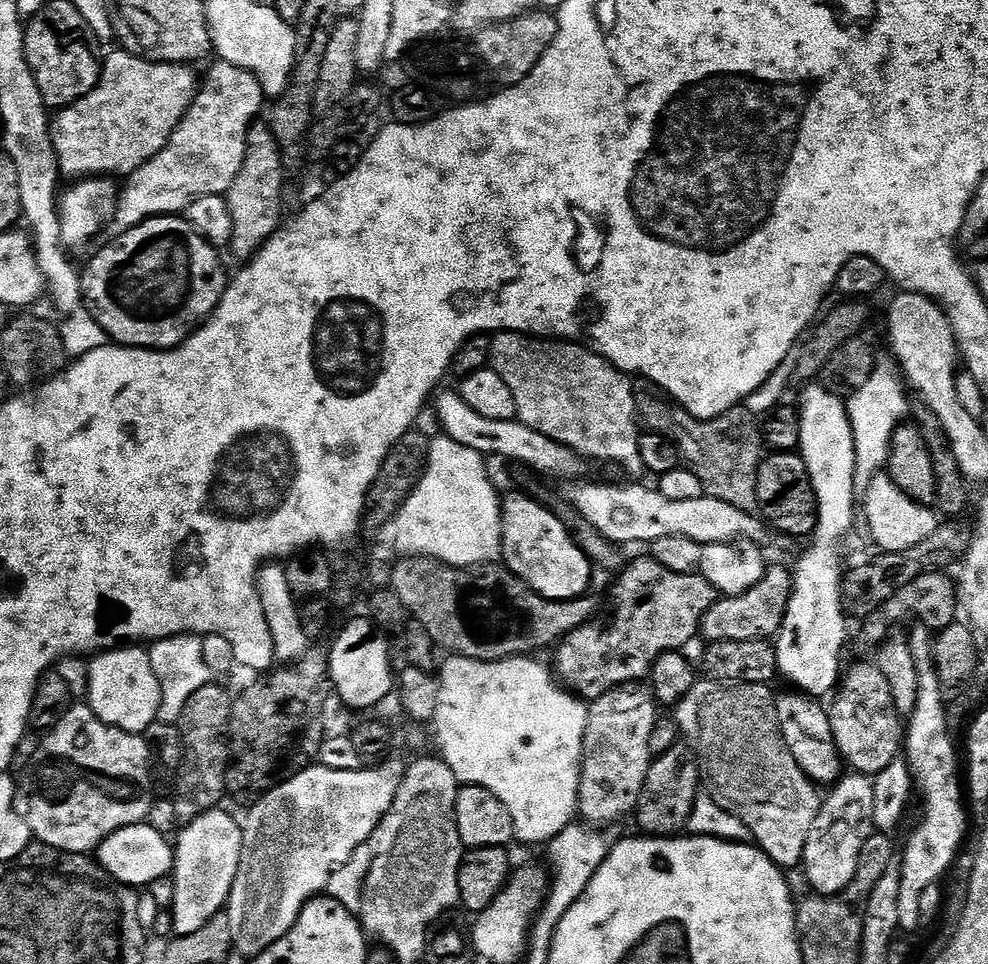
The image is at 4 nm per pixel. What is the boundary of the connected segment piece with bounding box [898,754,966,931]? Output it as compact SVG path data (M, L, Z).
M905 754L910 777L918 792L921 792L927 808L930 810L926 816L928 820L922 821L909 836L900 869L898 922L901 931L914 930L921 927L918 914L919 898L926 887L937 883L949 871L961 848L962 840L966 834L966 814L955 788L956 766L958 756L912 756Z

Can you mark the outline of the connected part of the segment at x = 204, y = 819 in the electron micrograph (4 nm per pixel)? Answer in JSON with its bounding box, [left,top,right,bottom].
[170,810,244,936]

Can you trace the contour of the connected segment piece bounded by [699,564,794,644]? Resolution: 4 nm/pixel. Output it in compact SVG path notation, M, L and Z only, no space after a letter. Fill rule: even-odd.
M776 564L765 567L764 576L750 590L737 596L725 596L717 599L700 623L699 635L705 636L705 641L714 644L730 642L750 642L751 640L768 640L779 632L788 603L792 597L792 578L794 572L791 567L783 568Z

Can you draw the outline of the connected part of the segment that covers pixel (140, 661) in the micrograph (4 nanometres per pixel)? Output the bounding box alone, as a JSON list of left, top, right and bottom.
[86,646,160,734]

